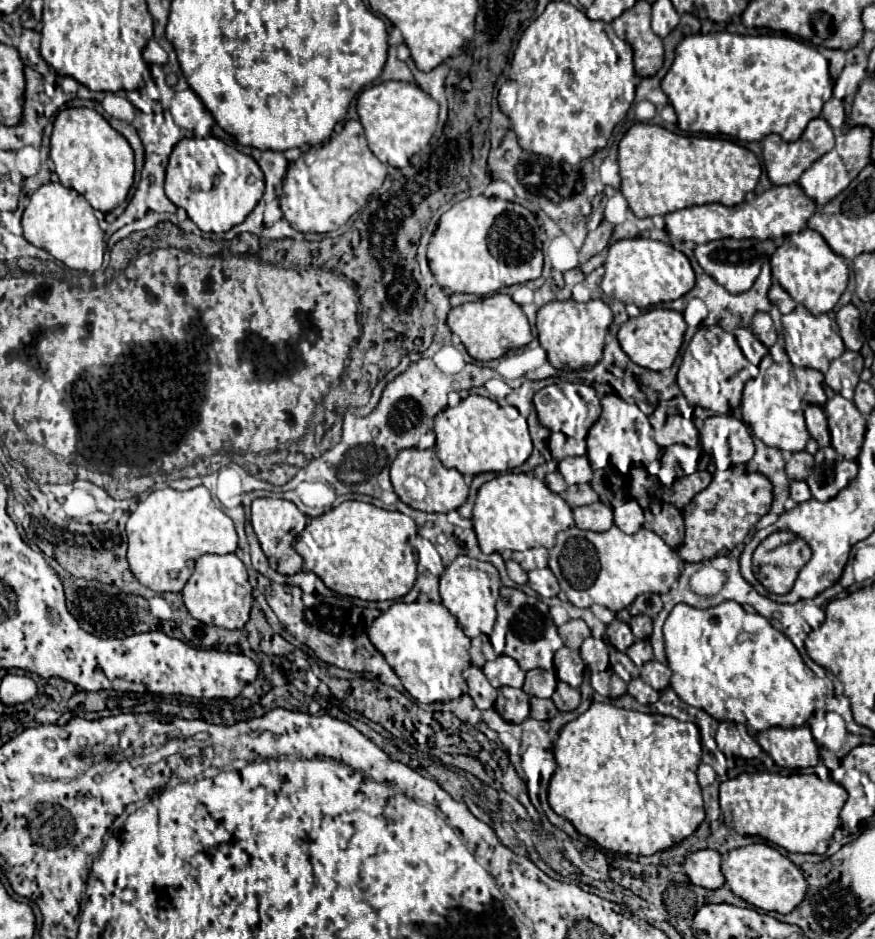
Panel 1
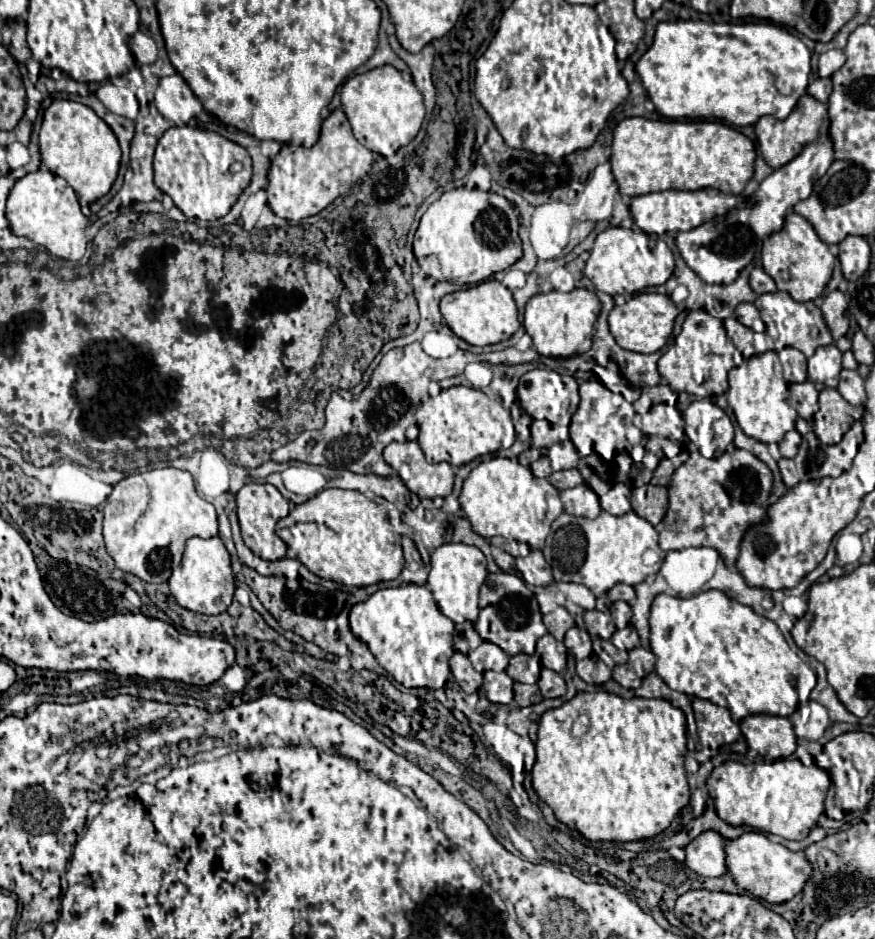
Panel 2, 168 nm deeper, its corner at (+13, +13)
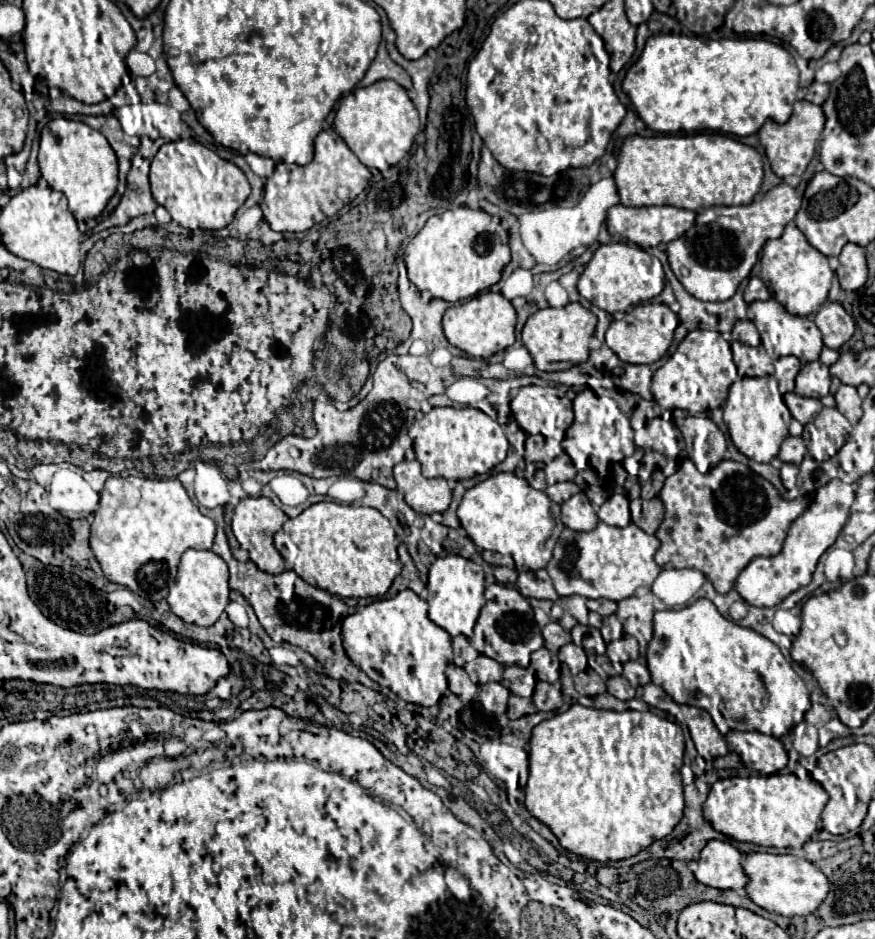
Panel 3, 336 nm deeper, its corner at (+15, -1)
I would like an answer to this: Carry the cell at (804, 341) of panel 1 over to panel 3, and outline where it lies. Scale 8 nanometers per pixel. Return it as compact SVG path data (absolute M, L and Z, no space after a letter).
M776 299L756 301L756 303L750 305L750 309L754 311L754 325L760 333L762 345L772 359L778 359L778 357L784 357L784 355L796 355L804 363L810 363L810 361L818 359L824 343L822 343L822 335L820 335L818 327L810 319L790 315L788 311L784 311L784 307L780 303L776 303Z

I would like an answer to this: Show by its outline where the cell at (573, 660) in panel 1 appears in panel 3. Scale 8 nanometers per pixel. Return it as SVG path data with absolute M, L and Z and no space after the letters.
M542 647L542 649L538 649L538 651L532 653L530 665L536 671L536 677L540 681L556 683L558 677L560 677L560 663L558 663L558 659L546 647Z

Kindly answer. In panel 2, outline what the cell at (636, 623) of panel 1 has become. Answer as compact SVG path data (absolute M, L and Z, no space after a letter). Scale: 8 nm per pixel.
M616 601L610 607L610 611L612 611L612 619L614 619L618 629L624 629L624 627L628 626L630 619L632 619L632 609L630 609L630 605L626 601Z

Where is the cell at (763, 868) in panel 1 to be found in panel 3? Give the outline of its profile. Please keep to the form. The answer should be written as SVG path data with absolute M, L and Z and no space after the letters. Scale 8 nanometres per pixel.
M754 852L744 855L744 871L750 877L746 885L748 897L762 909L786 917L810 915L820 907L828 895L826 875L810 861L798 859L794 855L775 855L768 852Z

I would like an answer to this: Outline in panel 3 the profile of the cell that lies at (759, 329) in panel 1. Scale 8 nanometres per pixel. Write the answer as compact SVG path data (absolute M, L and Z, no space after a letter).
M744 319L744 321L740 321L740 323L734 325L732 339L740 341L740 343L748 343L750 347L758 347L760 345L760 335L758 335L754 323L748 321L748 319Z

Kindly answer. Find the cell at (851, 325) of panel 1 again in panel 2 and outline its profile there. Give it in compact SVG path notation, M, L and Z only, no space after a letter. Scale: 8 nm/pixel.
M832 291L824 297L822 313L824 313L824 321L828 323L828 327L834 335L834 341L844 337L848 331L850 319L846 315L846 309L848 309L848 303L846 303L846 297L842 291Z

